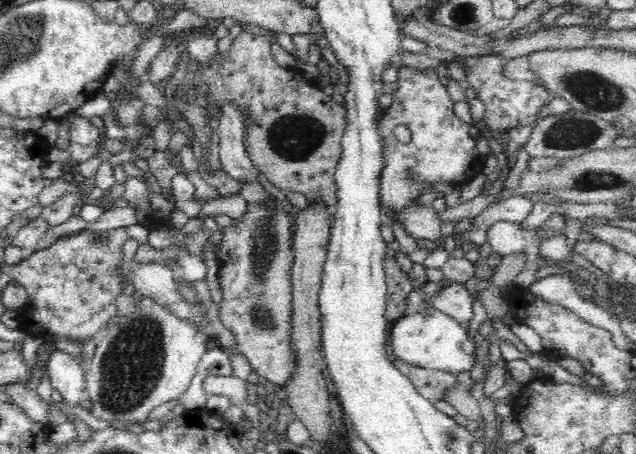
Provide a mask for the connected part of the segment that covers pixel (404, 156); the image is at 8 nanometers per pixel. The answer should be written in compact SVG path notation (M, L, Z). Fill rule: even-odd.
M401 67L395 71L398 89L393 92L393 103L383 111L378 123L379 136L383 140L382 159L384 166L380 173L380 205L382 213L393 221L398 221L396 215L406 207L417 204L417 198L423 192L429 191L433 184L451 183L471 178L485 169L487 156L477 151L477 140L469 136L470 125L461 120L453 112L454 101L449 97L449 91L441 83L435 69L417 71L410 67ZM397 125L406 125L411 132L411 141L404 145L397 140L393 129Z

